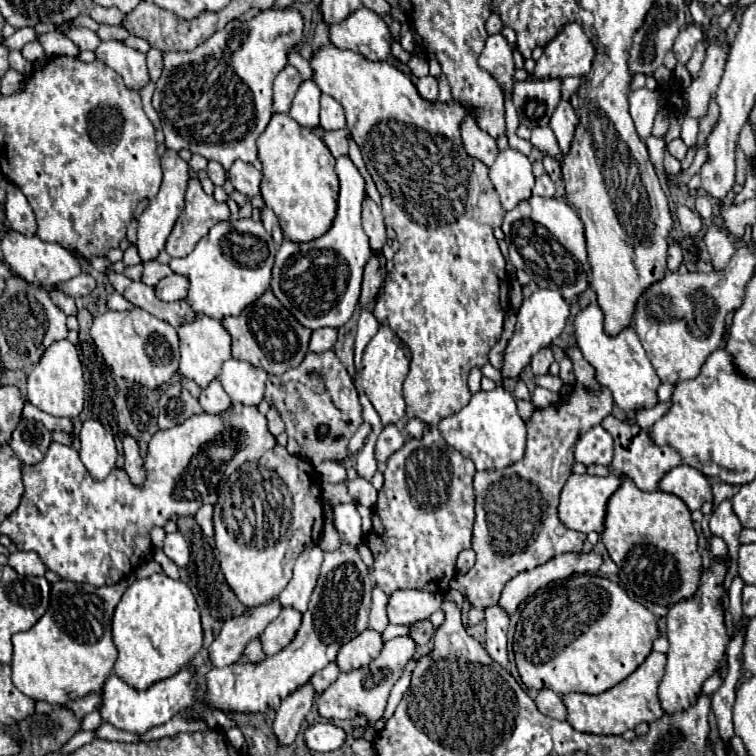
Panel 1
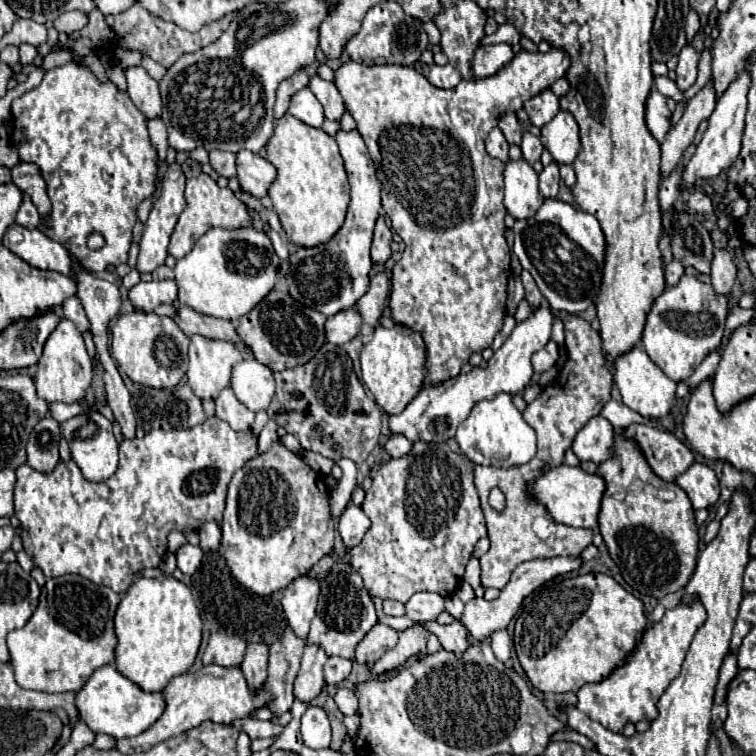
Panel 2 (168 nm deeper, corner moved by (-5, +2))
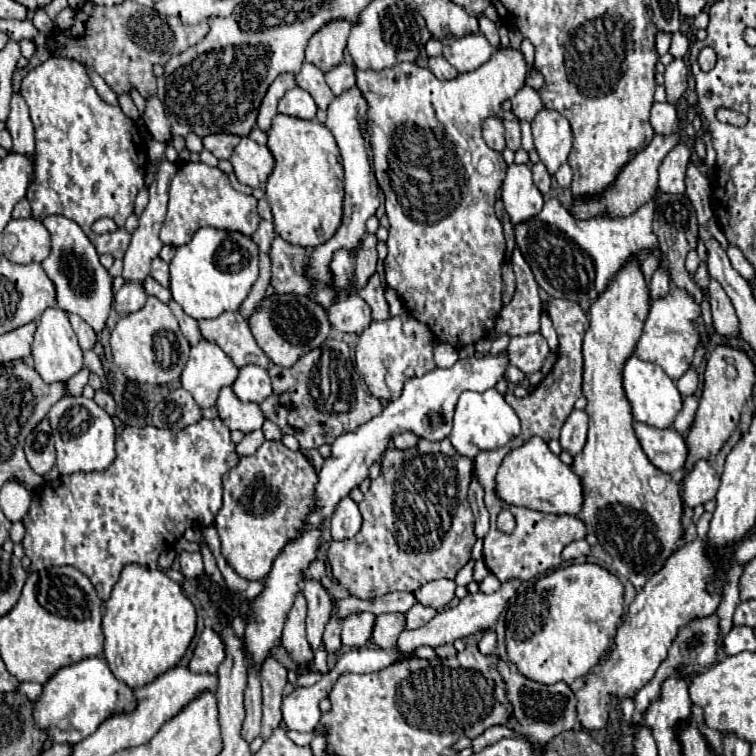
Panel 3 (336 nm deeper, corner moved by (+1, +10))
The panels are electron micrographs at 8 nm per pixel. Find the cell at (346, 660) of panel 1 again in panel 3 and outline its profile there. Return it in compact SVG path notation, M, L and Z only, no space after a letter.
M380 614L374 622L372 630L372 644L378 648L390 648L398 640L398 634L404 630L406 618L404 614Z

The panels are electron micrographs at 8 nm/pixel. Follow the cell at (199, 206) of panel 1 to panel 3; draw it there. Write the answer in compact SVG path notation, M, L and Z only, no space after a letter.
M186 162L180 164L178 174L174 176L170 184L170 202L168 202L168 214L160 230L160 240L168 246L182 246L190 242L192 234L202 226L212 226L220 230L238 230L246 236L252 236L260 222L260 214L256 212L256 198L236 192L228 176L218 170L210 168L202 162Z

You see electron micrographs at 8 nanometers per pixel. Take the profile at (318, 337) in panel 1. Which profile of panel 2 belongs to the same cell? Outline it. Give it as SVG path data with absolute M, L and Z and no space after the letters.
M354 308L348 310L340 310L338 314L330 316L326 322L326 340L330 344L346 344L352 338L356 338L360 334L364 320L360 316L360 312L356 312Z

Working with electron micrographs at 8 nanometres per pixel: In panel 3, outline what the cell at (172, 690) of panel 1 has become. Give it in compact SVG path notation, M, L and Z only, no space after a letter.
M84 658L82 662L76 662L72 666L60 668L46 684L44 684L44 692L40 696L40 700L34 704L34 720L36 726L42 728L46 734L52 734L54 742L80 742L84 738L88 738L90 734L94 734L94 730L98 730L98 726L110 718L110 714L126 714L130 710L134 710L134 706L138 704L138 700L134 698L134 690L128 688L124 682L120 682L108 668L104 658Z

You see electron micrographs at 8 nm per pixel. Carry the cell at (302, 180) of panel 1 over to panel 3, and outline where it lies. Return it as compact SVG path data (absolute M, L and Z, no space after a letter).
M276 114L268 130L268 148L276 166L266 182L266 200L274 214L274 230L290 244L314 248L334 236L342 220L344 172L334 136L324 124Z

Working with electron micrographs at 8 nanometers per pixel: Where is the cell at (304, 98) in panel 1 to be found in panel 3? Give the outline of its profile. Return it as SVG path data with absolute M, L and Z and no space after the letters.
M296 86L296 88L288 90L282 96L282 100L278 104L278 110L282 114L288 114L288 116L296 116L296 118L304 118L304 120L314 120L318 108L316 108L312 96L306 90Z

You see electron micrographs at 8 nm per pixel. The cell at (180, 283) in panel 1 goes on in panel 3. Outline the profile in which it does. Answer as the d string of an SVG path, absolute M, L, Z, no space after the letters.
M124 282L124 286L116 292L116 310L118 312L138 312L146 304L148 292L140 282Z

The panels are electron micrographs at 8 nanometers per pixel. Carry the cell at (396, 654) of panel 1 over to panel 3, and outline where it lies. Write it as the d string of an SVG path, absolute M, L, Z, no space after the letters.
M414 604L408 612L406 612L406 628L408 630L416 630L418 626L424 626L426 622L430 622L430 618L434 618L436 610L422 606L422 604Z

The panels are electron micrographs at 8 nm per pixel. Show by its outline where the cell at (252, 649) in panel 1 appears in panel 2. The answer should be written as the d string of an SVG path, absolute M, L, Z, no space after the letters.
M248 644L244 662L240 664L250 692L258 694L260 686L266 682L266 664L268 664L268 646L266 644Z

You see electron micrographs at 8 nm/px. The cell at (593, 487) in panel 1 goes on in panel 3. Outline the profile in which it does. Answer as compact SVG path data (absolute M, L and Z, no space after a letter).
M530 438L524 446L512 450L496 476L498 496L510 506L526 506L546 514L570 514L578 516L582 512L584 502L584 486L582 478L574 474L570 466L566 466L542 438Z

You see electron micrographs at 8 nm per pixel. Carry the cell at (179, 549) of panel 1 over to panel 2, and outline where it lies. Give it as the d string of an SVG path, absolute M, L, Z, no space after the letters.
M186 544L176 552L178 568L182 570L182 574L188 574L188 576L192 576L198 570L202 558L204 558L204 554L202 554L200 546L192 546L192 544Z

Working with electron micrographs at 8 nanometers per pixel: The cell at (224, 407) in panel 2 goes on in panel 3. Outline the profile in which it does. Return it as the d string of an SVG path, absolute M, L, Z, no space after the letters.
M224 386L218 394L218 416L220 420L230 428L230 430L242 430L242 432L252 432L256 428L262 428L264 424L264 414L258 404L246 404L236 398L230 386Z

